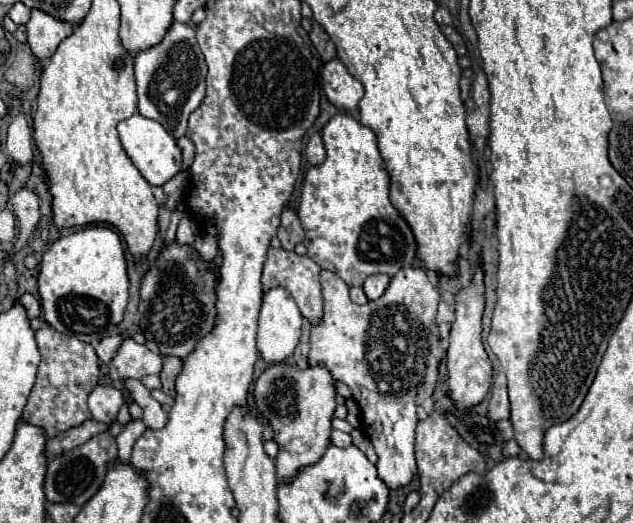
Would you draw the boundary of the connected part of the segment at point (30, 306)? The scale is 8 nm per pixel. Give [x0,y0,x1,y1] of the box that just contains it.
[20,294,40,318]

